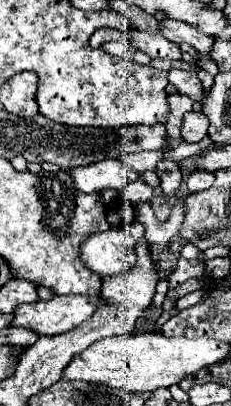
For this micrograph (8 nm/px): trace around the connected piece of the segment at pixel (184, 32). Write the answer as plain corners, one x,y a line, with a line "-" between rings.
163,19
157,23
159,25
159,33
173,41
173,43
189,43
193,45
201,55
207,55
211,51
213,45
213,37
203,35
201,31
197,31
197,27
189,27
189,23
181,23
175,19

